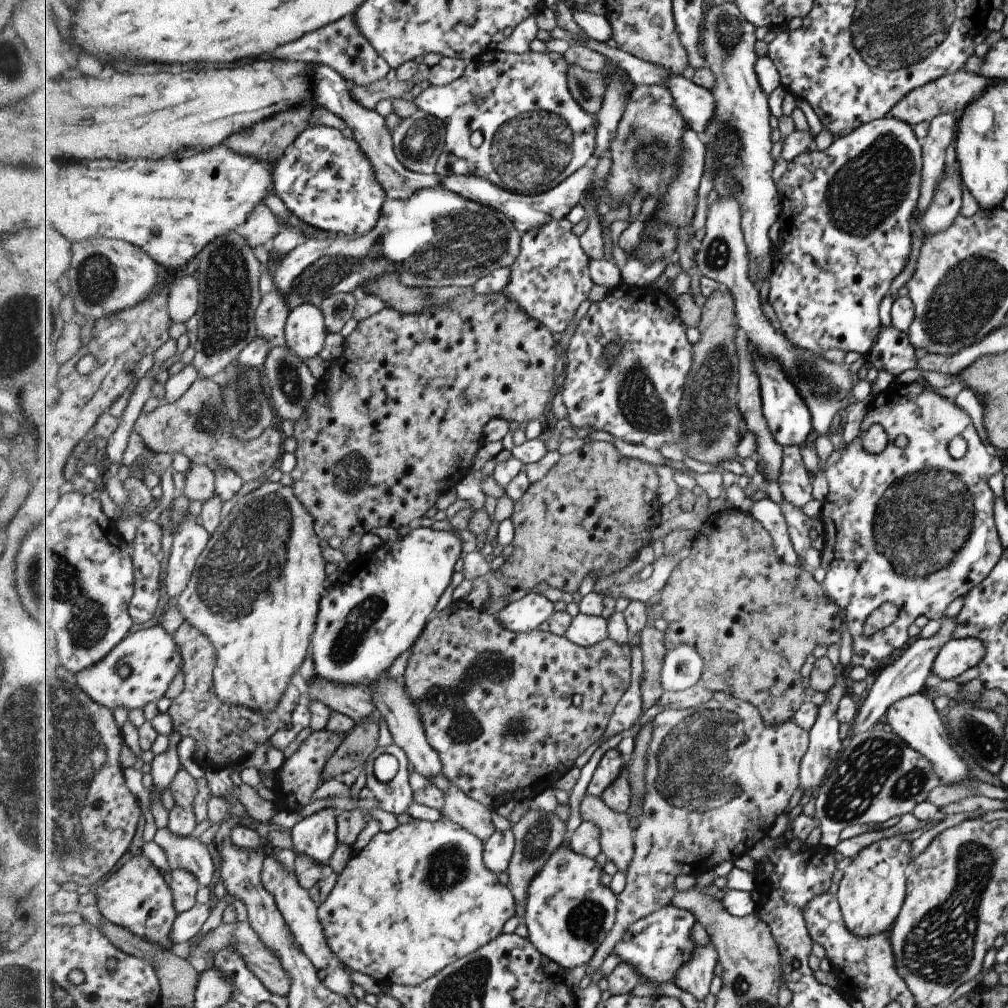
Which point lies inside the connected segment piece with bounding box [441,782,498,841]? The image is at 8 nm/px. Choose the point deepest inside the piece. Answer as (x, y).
(461, 808)

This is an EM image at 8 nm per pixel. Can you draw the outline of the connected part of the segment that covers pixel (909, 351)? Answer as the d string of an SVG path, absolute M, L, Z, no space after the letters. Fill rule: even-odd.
M891 325L878 328L877 338L864 358L867 366L889 372L893 377L904 370L916 368L914 348L907 334Z

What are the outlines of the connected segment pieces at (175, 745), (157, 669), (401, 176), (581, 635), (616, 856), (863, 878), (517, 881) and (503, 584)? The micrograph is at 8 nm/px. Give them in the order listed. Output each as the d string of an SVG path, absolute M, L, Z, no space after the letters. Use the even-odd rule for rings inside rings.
M174 730L169 736L170 745L163 754L154 756L151 762L151 776L153 776L153 787L158 791L166 791L170 788L171 781L182 767L179 745L185 738L179 731Z
M158 624L127 635L111 650L109 656L72 677L88 695L91 695L91 698L110 709L126 706L127 710L130 708L143 710L149 703L156 703L165 696L167 688L179 674L181 664L183 670L183 662L182 651L174 637ZM121 664L127 664L130 668L130 673L125 678L119 677Z
M314 64L312 71L314 80L314 100L325 109L337 114L352 130L353 139L366 152L374 166L374 173L386 190L388 199L403 200L423 189L442 187L442 176L439 173L428 175L409 170L397 156L394 149L394 138L386 125L386 118L373 109L365 108L357 102L351 90L351 82L343 78L339 72L327 65Z
M579 612L567 629L565 636L575 644L592 647L609 636L606 619L600 616L588 615Z
M589 794L583 796L579 811L584 823L594 823L601 829L602 852L607 856L607 860L612 861L617 866L617 870L627 873L636 853L635 830L629 821L629 814L619 813L607 806L602 798Z
M903 833L876 840L852 856L848 867L842 870L836 893L842 918L855 935L883 933L893 924L904 899L907 866L912 862L910 842Z
M529 810L512 829L516 836L516 847L507 870L510 889L518 904L521 902L526 904L530 894L531 881L550 861L551 855L563 845L563 838L567 834L567 824L556 813Z
M611 441L585 443L580 449L562 455L548 473L514 503L511 515L516 530L514 550L507 562L488 576L490 600L507 600L514 589L537 588L542 591L546 587L561 589L567 598L577 598L588 574L595 573L599 579L625 568L637 552L651 542L655 512L661 512L660 486L661 478L653 464L621 456ZM625 506L635 506L627 510L627 526Z

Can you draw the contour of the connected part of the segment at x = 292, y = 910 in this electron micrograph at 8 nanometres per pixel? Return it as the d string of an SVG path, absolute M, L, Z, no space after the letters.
M269 855L264 862L262 870L262 881L266 889L276 898L279 910L286 918L290 931L294 934L295 940L302 951L314 962L315 968L322 976L323 982L337 994L343 995L353 992L353 980L347 970L339 964L340 958L334 953L330 946L329 937L325 933L325 926L321 921L321 905L315 904L309 896L309 889L306 889L297 878L294 871L287 872L283 864L273 855Z

